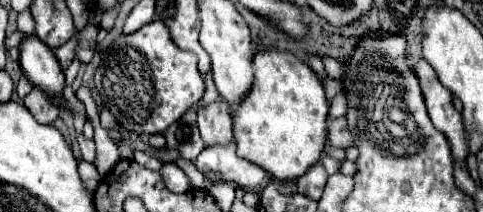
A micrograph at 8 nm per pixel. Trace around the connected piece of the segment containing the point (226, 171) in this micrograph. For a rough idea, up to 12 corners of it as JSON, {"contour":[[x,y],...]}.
{"contour":[[207,146],[195,168],[213,180],[257,188],[269,180],[235,146]]}

